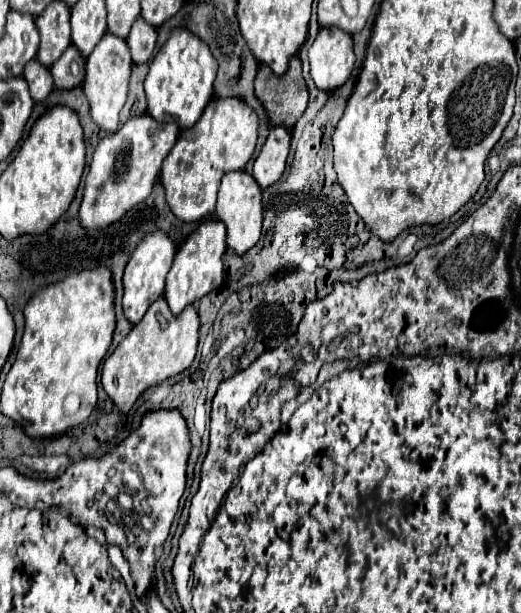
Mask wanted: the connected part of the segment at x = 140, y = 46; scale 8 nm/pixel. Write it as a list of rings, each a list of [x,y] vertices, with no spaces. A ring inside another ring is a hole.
[[[137,17],[137,21],[131,27],[131,33],[127,37],[127,45],[131,49],[131,57],[135,63],[145,63],[155,49],[157,31],[149,23],[145,23],[143,17]]]

